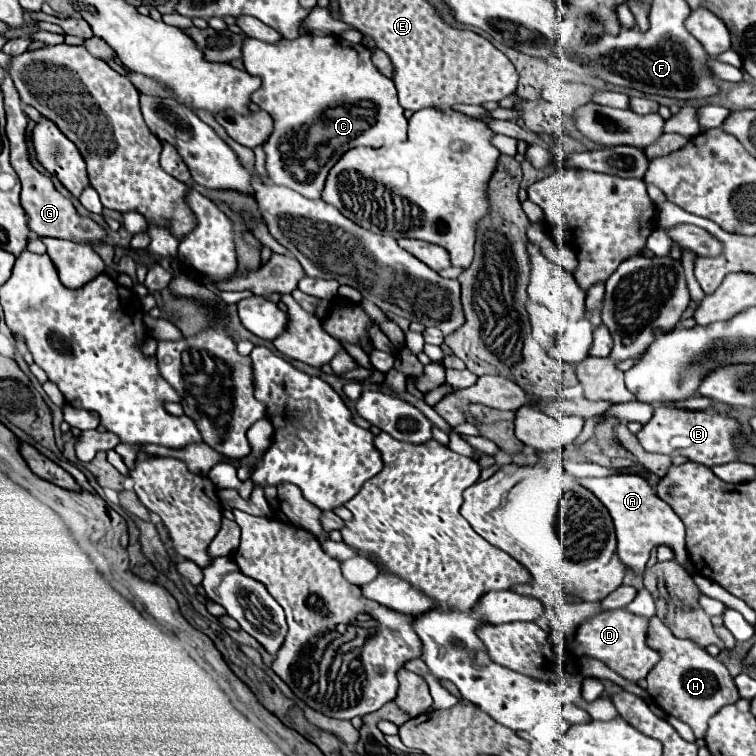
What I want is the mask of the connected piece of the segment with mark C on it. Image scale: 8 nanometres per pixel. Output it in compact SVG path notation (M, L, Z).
M301 35L293 41L287 41L287 39L281 39L279 43L263 43L263 41L255 41L255 39L247 39L245 45L243 45L243 63L245 63L245 71L251 73L251 75L257 75L261 77L261 87L251 95L253 103L257 103L261 109L265 109L267 113L271 113L273 121L275 121L275 127L273 127L273 133L269 135L267 139L267 145L263 147L265 149L265 155L267 155L267 173L269 173L269 179L275 183L275 185L285 185L285 187L291 187L293 191L309 197L309 199L319 199L321 197L321 191L323 191L323 183L325 183L325 177L329 173L329 169L337 163L337 159L353 149L353 147L359 147L359 145L367 145L367 147L381 147L387 139L405 139L405 131L407 131L407 119L403 115L403 107L399 105L399 99L397 99L397 91L395 91L395 85L391 83L389 77L385 77L371 61L371 51L365 47L365 45L353 45L353 43L347 43L343 41L341 37L333 37L333 35L325 35L325 37L315 37L315 35Z

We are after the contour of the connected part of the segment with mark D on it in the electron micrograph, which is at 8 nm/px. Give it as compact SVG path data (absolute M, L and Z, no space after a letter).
M615 609L615 611L605 611L601 615L595 615L587 621L583 621L577 627L577 635L574 636L573 642L563 637L562 633L557 632L553 632L549 636L549 641L560 659L562 659L562 648L570 647L571 654L595 657L595 659L603 661L609 669L619 673L623 679L627 679L631 683L639 683L641 679L647 677L649 669L659 661L659 655L655 651L651 651L645 643L647 627L649 627L647 619L641 619L625 609Z

